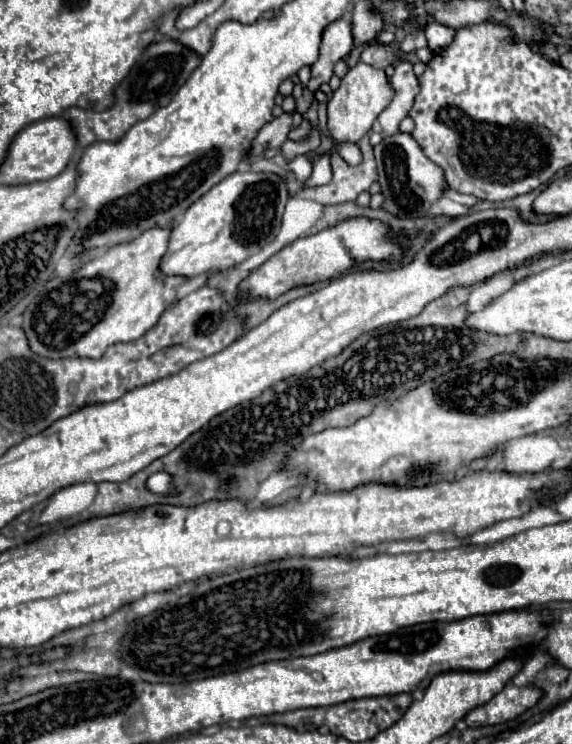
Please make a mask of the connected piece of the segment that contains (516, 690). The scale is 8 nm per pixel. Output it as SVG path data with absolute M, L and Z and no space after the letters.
M508 683L488 703L474 707L464 717L464 721L466 721L468 727L482 727L482 725L504 723L504 721L516 719L526 709L536 705L536 701L540 697L542 697L542 691L536 689L536 687L516 687L514 683Z

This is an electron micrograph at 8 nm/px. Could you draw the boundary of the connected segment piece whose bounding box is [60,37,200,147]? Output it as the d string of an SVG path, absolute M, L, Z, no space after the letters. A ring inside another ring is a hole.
M160 37L156 43L150 43L144 49L142 57L130 69L128 77L124 77L120 85L114 89L114 103L106 111L96 113L96 111L84 111L84 109L72 107L72 109L66 109L60 117L72 125L76 133L76 143L80 147L86 147L96 141L118 141L118 137L122 137L130 129L130 125L150 117L150 113L154 113L162 105L168 105L172 95L184 85L184 81L198 67L198 63L200 63L200 57L194 51L182 47L172 39Z

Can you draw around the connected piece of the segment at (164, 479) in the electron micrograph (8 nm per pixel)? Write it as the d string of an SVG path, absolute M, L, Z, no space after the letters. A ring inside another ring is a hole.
M164 471L150 475L148 481L146 481L146 485L148 485L148 489L150 489L152 493L158 493L158 495L168 495L168 493L174 491L172 485L170 485L170 475L164 473Z

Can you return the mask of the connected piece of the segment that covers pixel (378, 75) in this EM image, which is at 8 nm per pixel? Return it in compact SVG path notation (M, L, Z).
M360 61L342 77L340 87L334 91L334 97L328 103L328 133L332 141L358 143L364 135L368 135L372 123L384 111L390 99L392 99L392 87L388 83L386 73L382 69L374 69L372 65Z

